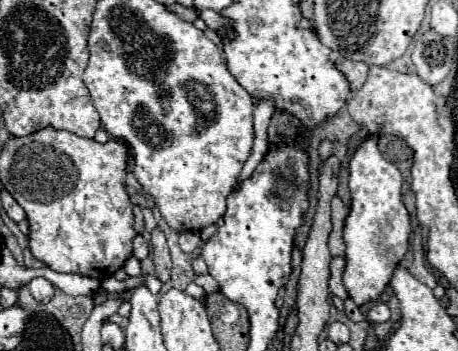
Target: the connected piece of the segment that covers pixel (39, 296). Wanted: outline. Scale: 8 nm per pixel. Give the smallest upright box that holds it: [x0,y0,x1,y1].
[29,277,53,303]

